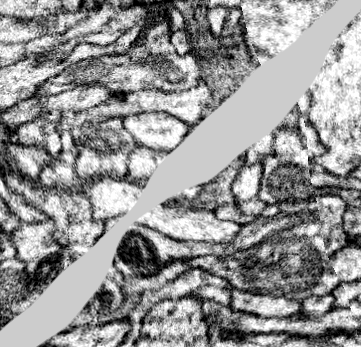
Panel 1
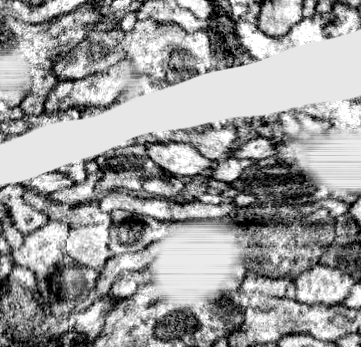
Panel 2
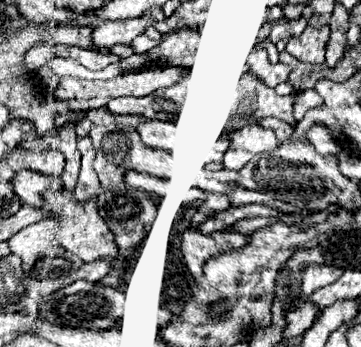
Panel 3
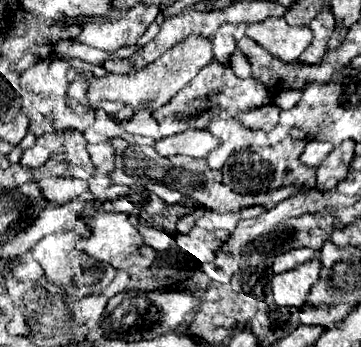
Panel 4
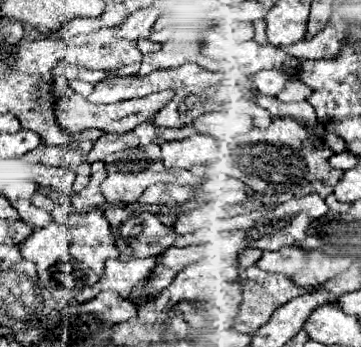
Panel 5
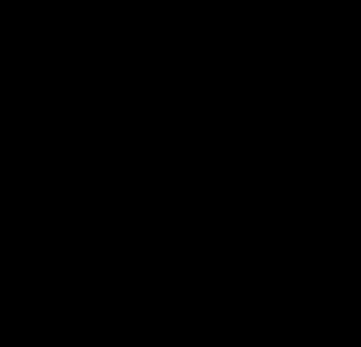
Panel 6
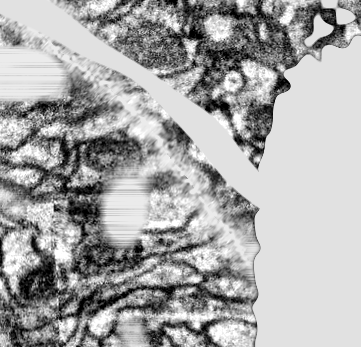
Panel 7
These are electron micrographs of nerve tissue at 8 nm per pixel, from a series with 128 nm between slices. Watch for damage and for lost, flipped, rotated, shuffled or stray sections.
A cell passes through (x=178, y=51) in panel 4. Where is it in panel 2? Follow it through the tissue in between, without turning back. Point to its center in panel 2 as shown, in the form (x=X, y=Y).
(x=107, y=89)

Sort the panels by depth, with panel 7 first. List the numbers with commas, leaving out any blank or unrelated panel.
7, 1, 2, 5, 3, 4

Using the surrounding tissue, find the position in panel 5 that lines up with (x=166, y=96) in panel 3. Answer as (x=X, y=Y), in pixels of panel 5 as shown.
(x=190, y=111)

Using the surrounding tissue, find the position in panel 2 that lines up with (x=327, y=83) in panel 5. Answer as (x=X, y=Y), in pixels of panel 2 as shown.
(x=350, y=118)

